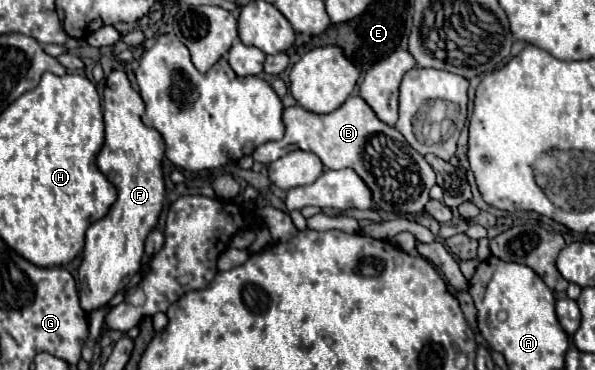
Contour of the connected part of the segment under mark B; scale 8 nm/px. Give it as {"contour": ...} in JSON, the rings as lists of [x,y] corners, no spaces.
{"contour":[[[350,96],[338,110],[330,114],[312,114],[300,106],[292,106],[286,108],[284,116],[284,138],[258,146],[252,154],[256,162],[268,165],[288,154],[292,148],[312,150],[330,170],[352,168],[370,188],[376,208],[394,212],[398,216],[424,214],[424,204],[430,200],[430,188],[436,184],[430,164],[404,140],[394,126],[384,124],[360,96]]]}

